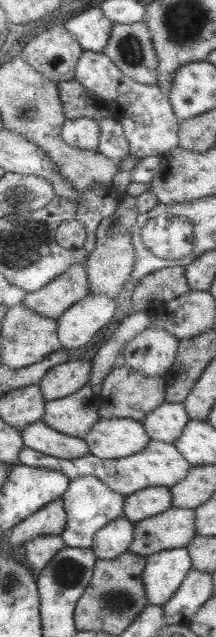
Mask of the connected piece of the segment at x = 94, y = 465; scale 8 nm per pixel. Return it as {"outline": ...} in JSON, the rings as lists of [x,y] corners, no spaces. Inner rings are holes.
{"outline":[[[149,440],[148,444],[133,455],[125,456],[112,460],[102,460],[97,456],[90,454],[70,460],[58,459],[53,456],[46,456],[41,452],[30,450],[23,447],[18,453],[18,462],[24,466],[32,468],[52,468],[56,472],[61,472],[67,480],[72,480],[80,476],[93,476],[102,481],[112,492],[117,492],[120,496],[128,496],[133,492],[148,487],[166,487],[174,486],[178,480],[186,476],[191,467],[182,455],[174,448],[173,444],[164,443],[160,440]]]}

